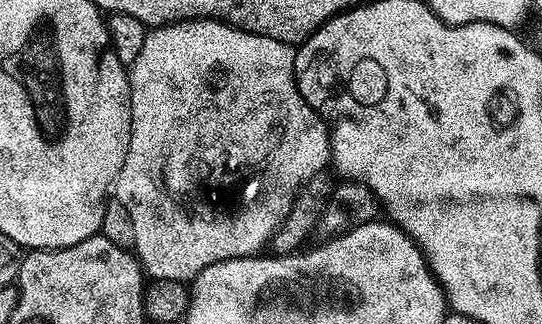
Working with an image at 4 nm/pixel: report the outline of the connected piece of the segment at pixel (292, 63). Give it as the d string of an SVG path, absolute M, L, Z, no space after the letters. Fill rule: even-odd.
M212 19L176 21L169 25L160 25L148 32L145 39L145 47L141 47L141 55L137 55L135 62L130 65L129 82L131 85L131 138L129 139L129 155L125 155L125 167L121 167L121 175L114 183L113 197L114 200L120 201L129 210L129 215L133 219L133 227L137 234L133 252L138 257L140 266L148 278L173 279L174 281L191 283L194 282L196 275L201 271L205 271L205 267L209 267L213 263L237 259L238 257L254 257L260 252L256 245L243 245L243 241L239 241L239 221L235 221L235 217L239 217L245 211L253 213L253 203L247 202L252 200L250 197L259 188L267 189L265 204L268 207L275 207L275 203L281 203L281 191L289 191L283 187L283 179L285 179L283 171L285 171L285 167L279 167L281 157L277 155L277 165L267 165L265 169L261 169L259 177L253 177L245 169L245 165L241 163L241 155L239 153L283 153L283 157L291 157L291 165L307 165L307 174L311 178L320 176L324 172L323 168L328 168L331 160L331 134L329 126L319 116L319 112L301 95L297 80L297 53L292 46L285 44L284 41L278 41L260 33L250 33L244 29L237 29L234 25L227 25L223 21ZM237 145L239 145L239 153L237 153ZM295 145L299 145L299 153L295 153ZM287 149L291 149L291 153L287 153ZM203 153L237 153L237 159L227 159L225 157L223 163L217 163L215 159L207 159L207 163L203 167ZM195 167L199 167L199 173L195 173L193 177L203 177L203 181L199 181L199 193L203 193L203 201L207 201L207 209L211 209L211 213L215 213L215 217L211 217L207 221L185 219L185 215L173 203L173 185L191 183L191 177L187 177L187 173L191 173L191 169L195 169Z

